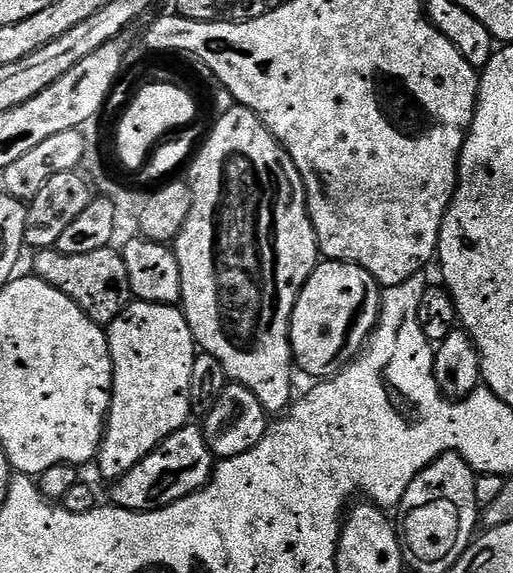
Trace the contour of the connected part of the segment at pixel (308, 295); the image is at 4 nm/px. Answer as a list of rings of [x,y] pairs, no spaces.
[[[328,259],[318,263],[301,289],[295,311],[291,315],[289,338],[296,368],[300,372],[302,369],[312,379],[329,379],[348,365],[365,348],[369,334],[377,327],[377,316],[381,313],[381,294],[377,280],[363,267],[353,265],[350,261]]]

